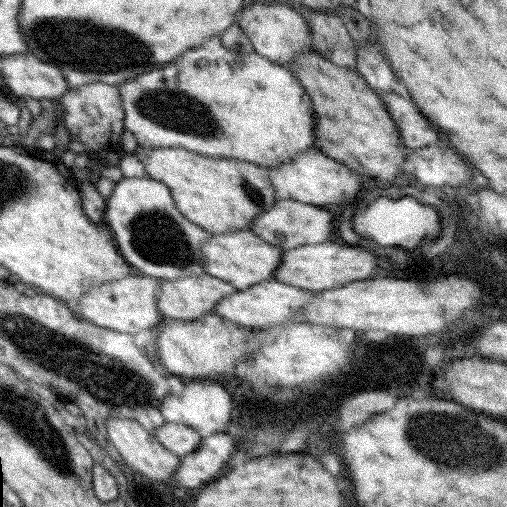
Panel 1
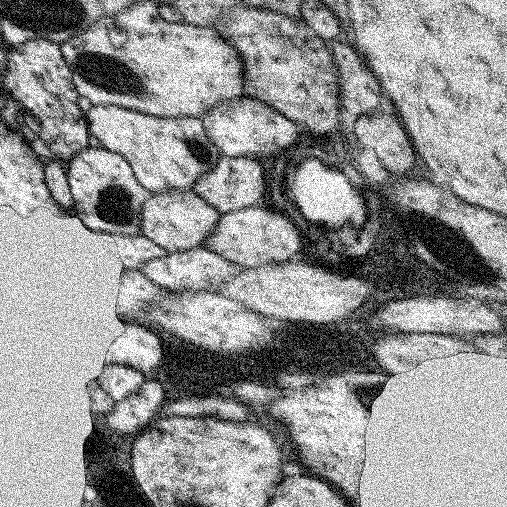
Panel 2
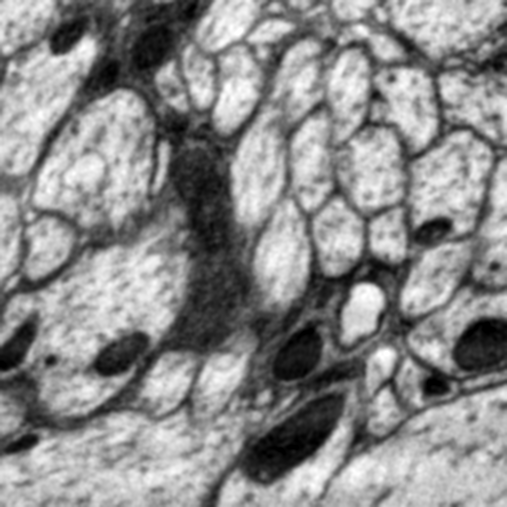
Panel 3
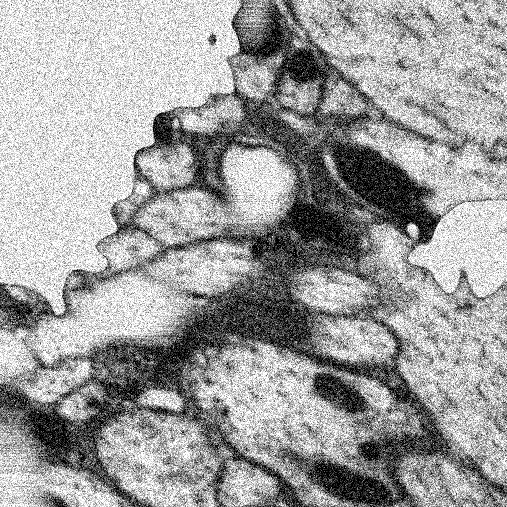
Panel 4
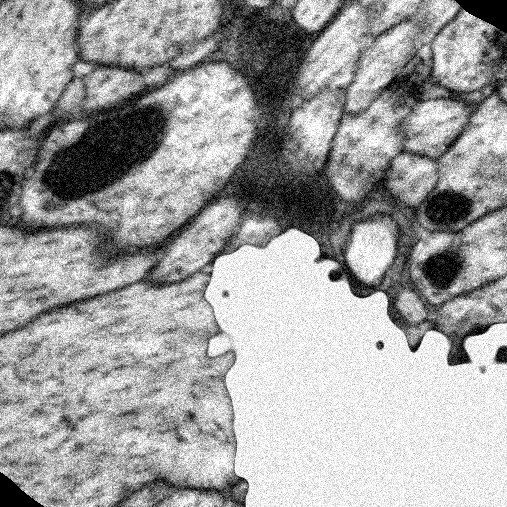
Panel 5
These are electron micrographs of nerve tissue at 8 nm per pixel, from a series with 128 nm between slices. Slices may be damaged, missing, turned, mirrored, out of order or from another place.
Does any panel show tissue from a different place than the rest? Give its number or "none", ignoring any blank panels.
none

